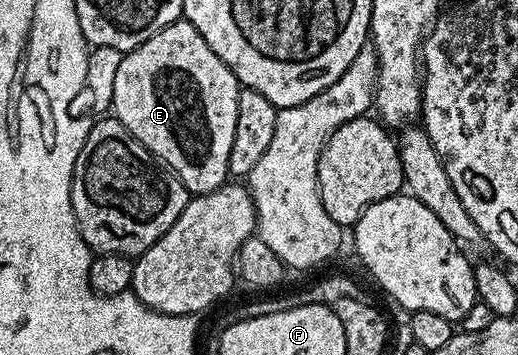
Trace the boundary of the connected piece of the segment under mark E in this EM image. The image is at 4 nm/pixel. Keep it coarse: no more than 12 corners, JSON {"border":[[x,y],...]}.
{"border":[[191,22],[122,56],[118,121],[190,194],[226,184],[242,86]]}

